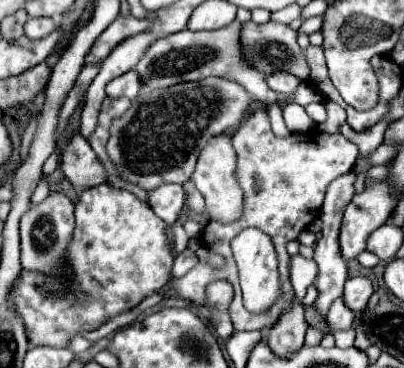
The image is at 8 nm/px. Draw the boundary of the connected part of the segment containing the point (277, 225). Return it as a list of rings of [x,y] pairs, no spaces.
[[[255,109],[241,121],[239,129],[235,131],[235,153],[237,153],[237,183],[243,189],[243,215],[235,223],[207,223],[201,233],[203,247],[207,247],[207,251],[211,253],[221,255],[225,259],[225,265],[221,269],[215,269],[207,261],[199,259],[197,265],[185,277],[173,279],[173,287],[181,297],[191,299],[197,305],[203,305],[205,285],[215,279],[227,279],[235,289],[235,297],[231,303],[233,327],[237,331],[251,331],[251,329],[265,331],[279,319],[281,311],[289,305],[289,299],[293,297],[293,287],[285,275],[285,267],[281,265],[279,267],[281,303],[263,313],[247,311],[243,305],[237,267],[231,255],[231,241],[243,229],[257,227],[273,239],[279,261],[289,261],[285,245],[289,241],[296,240],[300,233],[319,217],[327,185],[353,169],[357,159],[357,147],[349,143],[341,133],[335,135],[323,133],[323,139],[321,135],[311,137],[309,133],[291,133],[287,137],[277,137],[271,131],[267,111]]]

